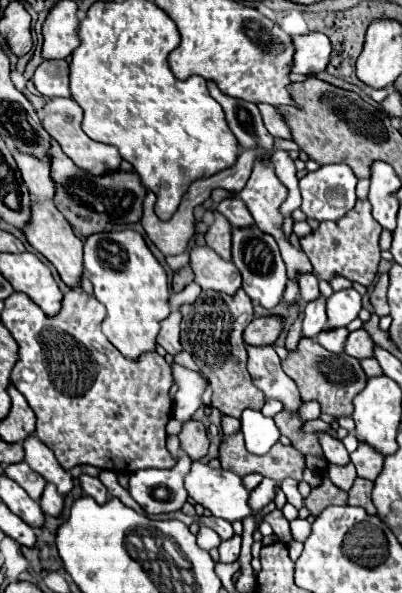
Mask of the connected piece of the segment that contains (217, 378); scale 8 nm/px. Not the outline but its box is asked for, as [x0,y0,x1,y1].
[180,289,264,419]

